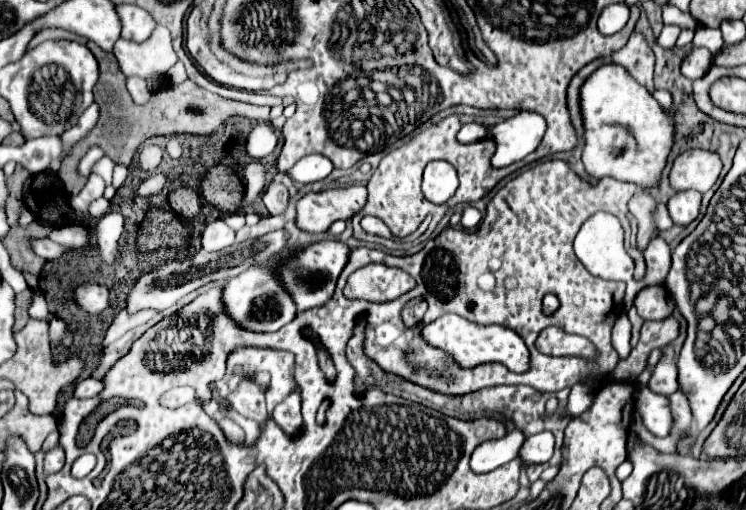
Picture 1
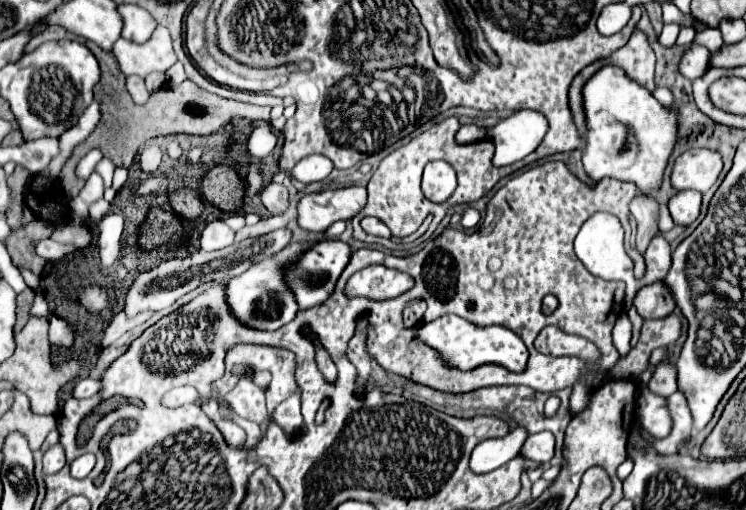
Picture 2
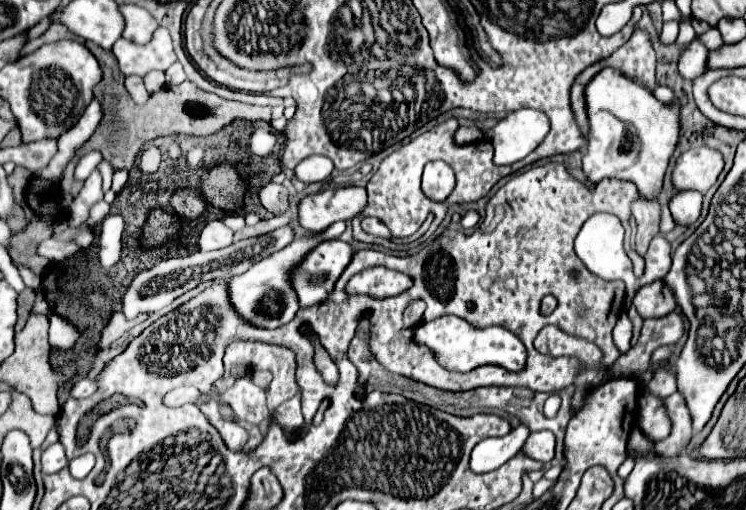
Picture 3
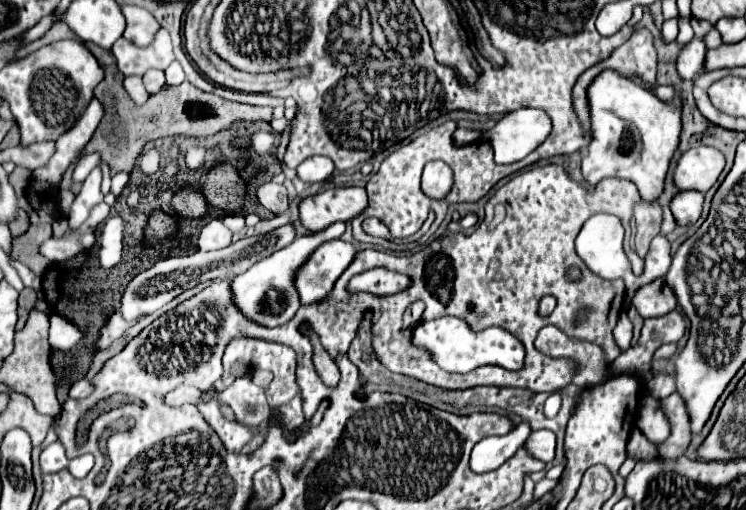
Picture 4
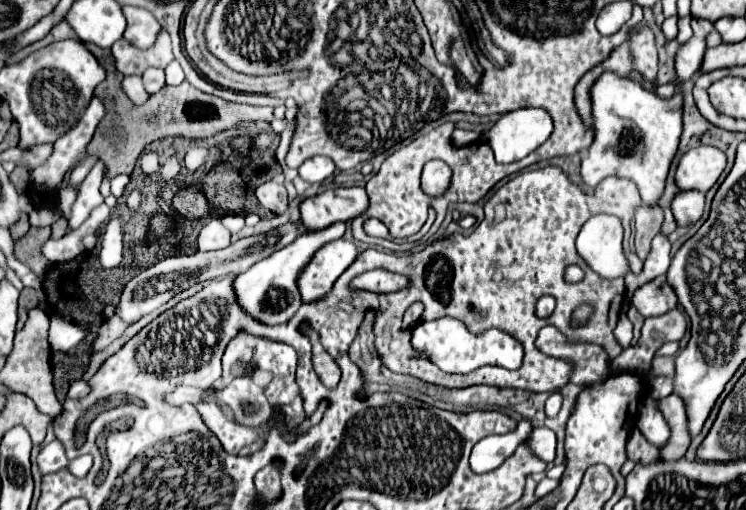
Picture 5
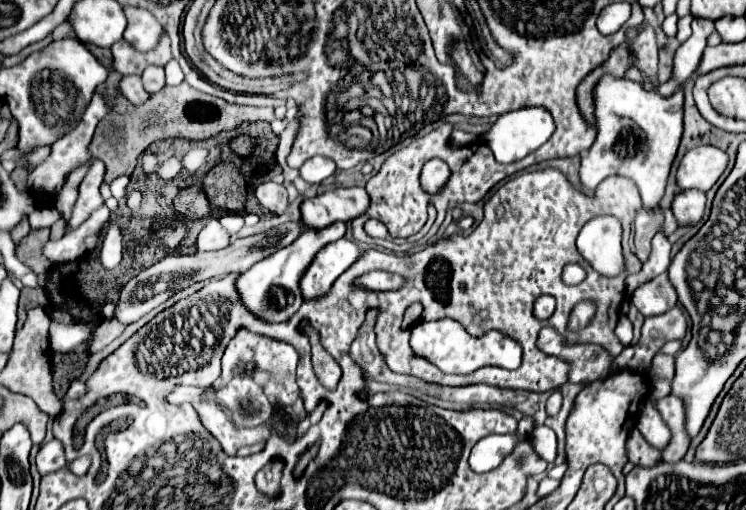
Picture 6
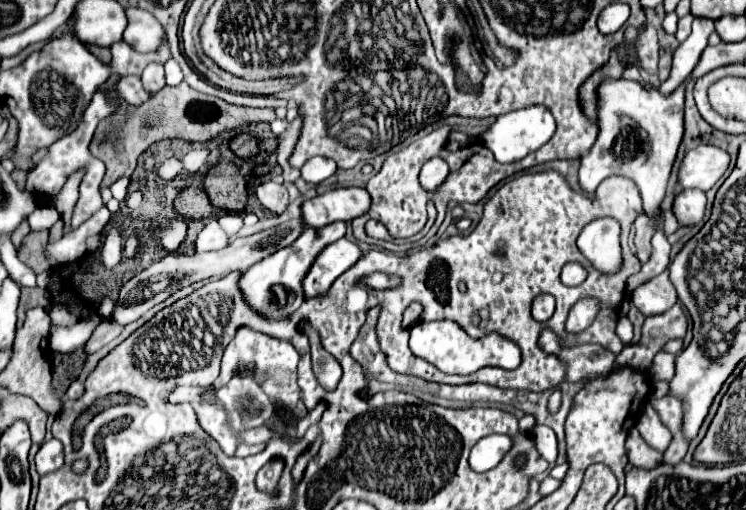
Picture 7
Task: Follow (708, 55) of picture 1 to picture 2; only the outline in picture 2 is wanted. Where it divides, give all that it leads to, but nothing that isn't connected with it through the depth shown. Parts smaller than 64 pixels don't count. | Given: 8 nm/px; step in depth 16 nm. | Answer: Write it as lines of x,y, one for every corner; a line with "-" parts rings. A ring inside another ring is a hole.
692,44
692,48
682,56
680,74
686,76
686,78
690,78
690,80
696,80
696,78
700,78
708,68
710,68
710,50
704,48
704,46

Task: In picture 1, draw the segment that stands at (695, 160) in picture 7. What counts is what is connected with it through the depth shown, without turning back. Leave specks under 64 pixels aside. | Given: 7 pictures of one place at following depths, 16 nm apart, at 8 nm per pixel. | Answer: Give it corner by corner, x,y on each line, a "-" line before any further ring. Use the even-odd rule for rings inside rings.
686,150
680,154
670,170
670,186
680,190
696,190
708,192
718,180
722,170
722,162
718,154
708,150

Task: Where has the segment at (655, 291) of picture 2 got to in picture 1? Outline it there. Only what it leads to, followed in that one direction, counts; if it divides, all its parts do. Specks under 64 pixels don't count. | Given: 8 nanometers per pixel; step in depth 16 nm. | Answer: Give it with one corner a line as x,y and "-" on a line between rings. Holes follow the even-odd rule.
664,286
644,288
636,296
634,306
638,308
638,316
642,320
664,320
674,312
674,302

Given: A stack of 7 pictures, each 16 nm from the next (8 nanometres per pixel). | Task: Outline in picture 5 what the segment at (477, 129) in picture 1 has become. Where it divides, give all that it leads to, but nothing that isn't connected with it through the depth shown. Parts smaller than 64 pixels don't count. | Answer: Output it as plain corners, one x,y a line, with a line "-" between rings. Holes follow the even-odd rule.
456,128
454,134
452,134
452,138
454,138
454,144
456,144
456,146
464,146
464,144
470,144
470,142
480,140
480,134
478,134
478,132
470,132
470,130

